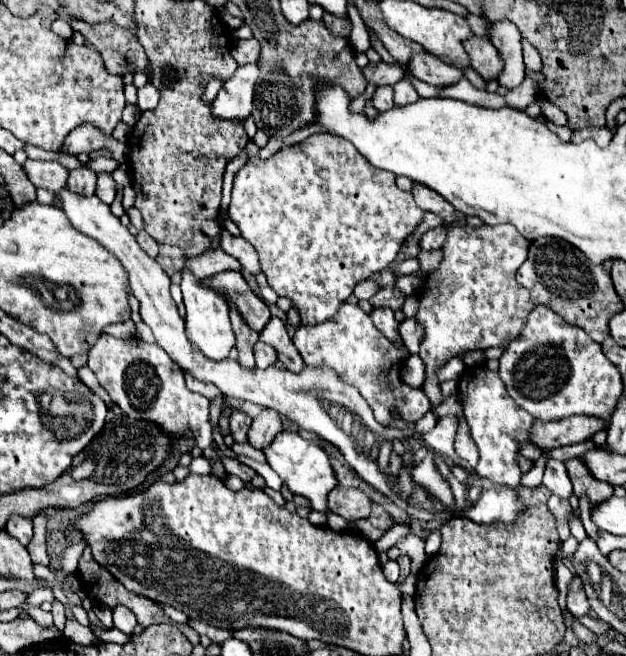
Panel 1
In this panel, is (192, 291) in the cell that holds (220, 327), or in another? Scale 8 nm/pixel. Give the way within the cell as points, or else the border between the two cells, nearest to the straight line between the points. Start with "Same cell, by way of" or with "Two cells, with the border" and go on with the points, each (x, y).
Same cell, by way of (205, 301)

